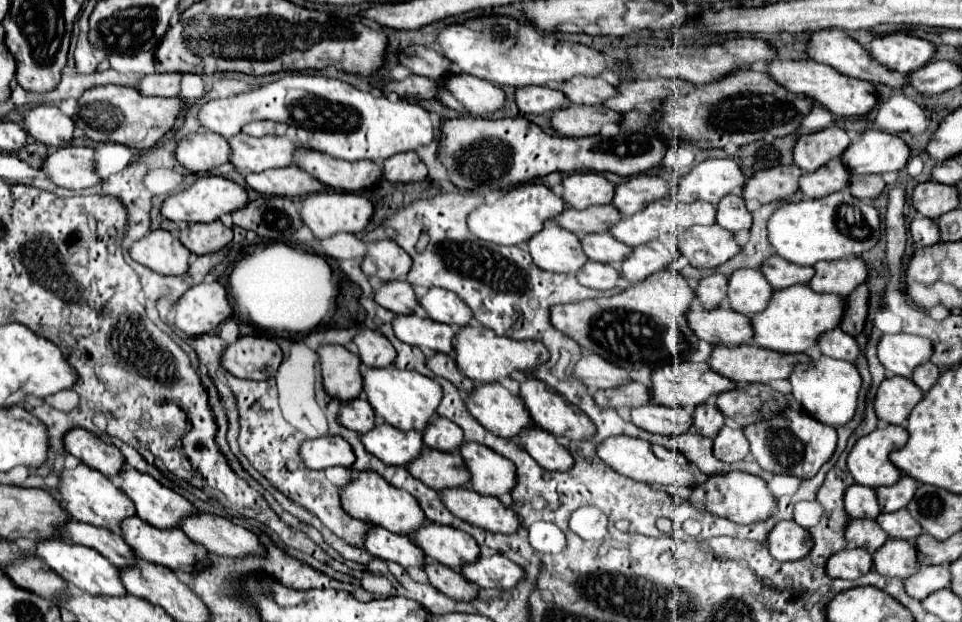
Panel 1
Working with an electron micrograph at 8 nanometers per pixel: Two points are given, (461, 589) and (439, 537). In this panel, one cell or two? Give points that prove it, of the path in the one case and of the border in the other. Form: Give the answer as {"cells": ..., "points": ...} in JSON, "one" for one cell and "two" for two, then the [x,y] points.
{"cells":"two","points":[[427,561],[433,560],[437,563],[441,563],[441,565],[445,565],[445,567],[450,567],[451,569],[462,572]]}

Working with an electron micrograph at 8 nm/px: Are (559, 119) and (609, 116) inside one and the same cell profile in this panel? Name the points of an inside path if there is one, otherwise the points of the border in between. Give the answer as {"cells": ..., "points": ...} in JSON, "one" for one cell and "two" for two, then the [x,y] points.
{"cells":"one","points":[[585,118]]}

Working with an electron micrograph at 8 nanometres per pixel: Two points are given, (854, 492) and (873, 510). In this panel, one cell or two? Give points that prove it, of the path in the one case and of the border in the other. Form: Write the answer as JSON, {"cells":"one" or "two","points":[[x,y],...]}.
{"cells":"one","points":[[870,500]]}

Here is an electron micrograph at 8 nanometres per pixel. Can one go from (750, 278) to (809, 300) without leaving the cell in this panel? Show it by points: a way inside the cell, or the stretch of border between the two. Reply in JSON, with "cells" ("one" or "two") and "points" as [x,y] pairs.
{"cells":"two","points":[[749,317],[756,315],[758,312],[765,311],[775,291]]}

